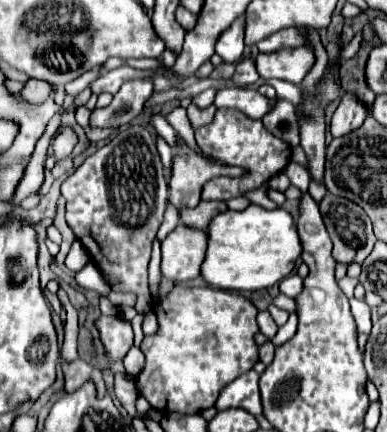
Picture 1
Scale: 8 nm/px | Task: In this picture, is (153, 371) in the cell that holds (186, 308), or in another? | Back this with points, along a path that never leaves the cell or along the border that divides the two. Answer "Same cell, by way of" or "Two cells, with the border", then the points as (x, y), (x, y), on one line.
Same cell, by way of (187, 346)

